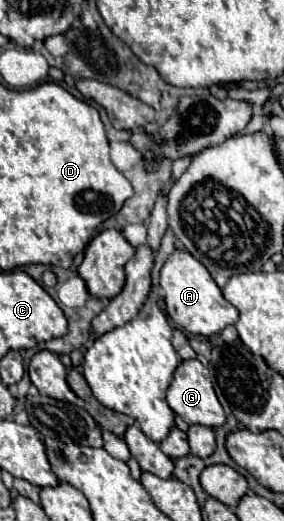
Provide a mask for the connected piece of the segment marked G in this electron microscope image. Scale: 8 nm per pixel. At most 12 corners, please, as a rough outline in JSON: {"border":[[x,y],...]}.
{"border":[[181,361],[169,407],[189,425],[217,429],[225,411],[207,367]]}

